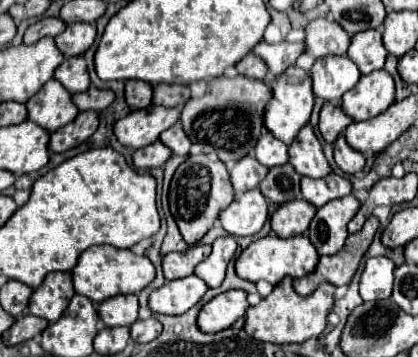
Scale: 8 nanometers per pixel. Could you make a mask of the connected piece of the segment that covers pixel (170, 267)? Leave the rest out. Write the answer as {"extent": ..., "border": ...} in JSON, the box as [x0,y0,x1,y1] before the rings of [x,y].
{"extent":[163,244,211,280],"border":[[[195,244],[191,248],[187,248],[185,252],[169,252],[163,258],[163,274],[165,280],[177,280],[177,278],[185,278],[191,276],[195,266],[205,260],[211,252],[211,246],[205,244]]]}

